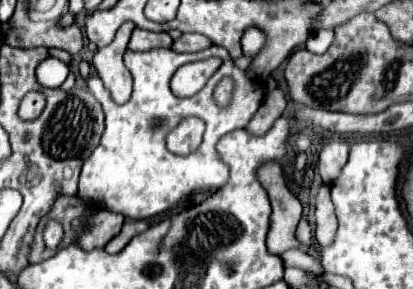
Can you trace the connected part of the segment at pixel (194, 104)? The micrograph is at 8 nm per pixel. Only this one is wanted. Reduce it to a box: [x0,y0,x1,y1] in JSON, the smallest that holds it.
[78,46,264,220]

